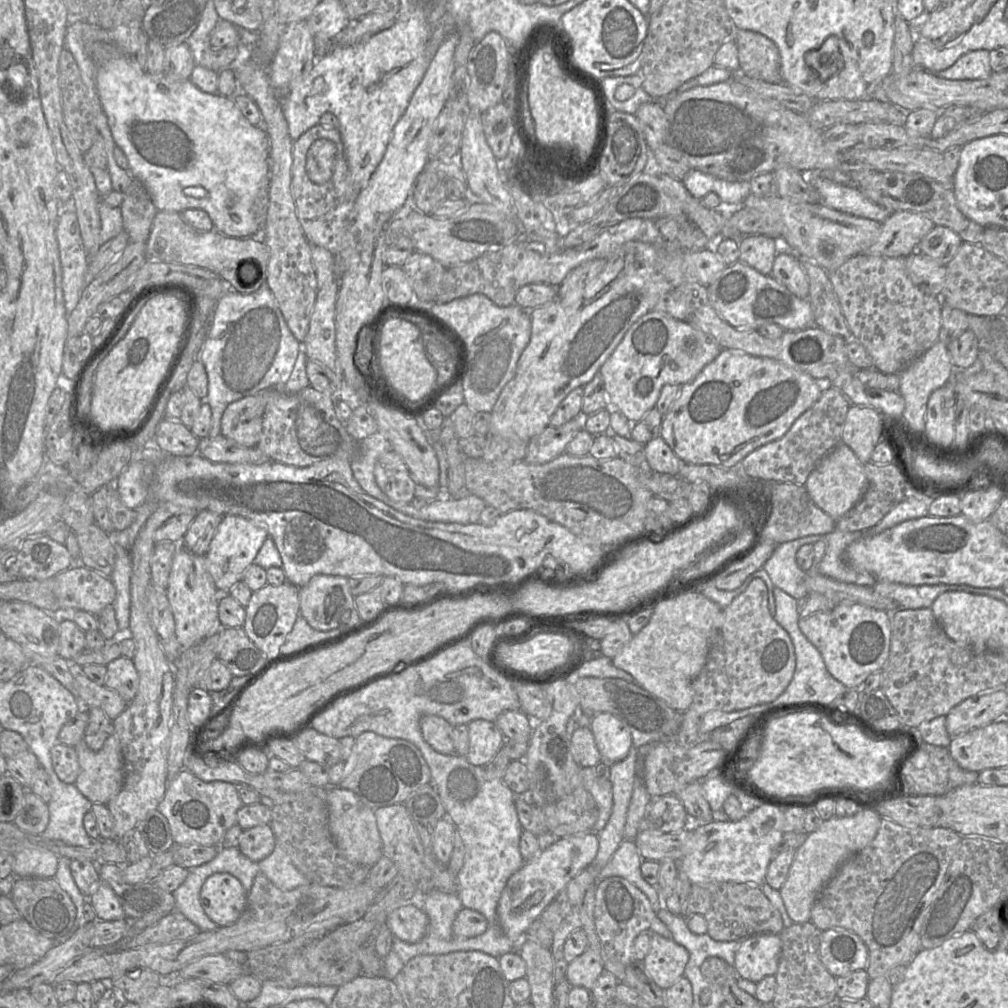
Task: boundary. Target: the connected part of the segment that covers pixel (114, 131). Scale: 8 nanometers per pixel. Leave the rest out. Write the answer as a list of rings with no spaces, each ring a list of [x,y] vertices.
[[[124,54],[111,57],[106,61],[98,61],[96,67],[96,91],[113,140],[127,157],[129,172],[146,189],[158,211],[181,213],[186,209],[203,210],[211,218],[214,229],[230,237],[249,238],[261,232],[266,217],[267,196],[269,194],[269,139],[261,126],[254,126],[247,121],[232,97],[226,97],[218,93],[205,93],[189,79],[171,80],[162,72],[154,75],[149,74]]]

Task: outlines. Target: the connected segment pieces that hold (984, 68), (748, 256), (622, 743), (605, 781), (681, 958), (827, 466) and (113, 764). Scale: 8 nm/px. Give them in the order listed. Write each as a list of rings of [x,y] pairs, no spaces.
[[[976,50],[961,56],[951,67],[935,75],[947,80],[978,80],[986,79],[992,73],[990,51]]]
[[[746,235],[738,239],[739,261],[764,275],[770,275],[778,251],[774,239],[766,235]]]
[[[603,712],[592,715],[590,729],[602,763],[612,765],[625,759],[633,747],[629,729],[611,713]]]
[[[583,767],[582,783],[593,797],[597,806],[598,818],[591,831],[598,833],[605,827],[610,818],[613,795],[609,774],[606,777],[599,777],[593,767]]]
[[[653,932],[649,951],[640,964],[659,987],[667,989],[683,977],[688,961],[689,952],[685,947]]]
[[[843,443],[837,445],[819,461],[804,484],[804,488],[814,504],[835,521],[844,516],[862,498],[866,487],[864,464]]]
[[[108,736],[99,751],[91,750],[84,741],[74,747],[80,765],[74,785],[91,802],[106,805],[124,785],[125,765],[118,736]]]

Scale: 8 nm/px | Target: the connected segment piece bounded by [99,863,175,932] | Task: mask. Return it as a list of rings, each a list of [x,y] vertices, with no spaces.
[[[113,863],[99,865],[103,883],[115,892],[125,917],[131,921],[133,932],[139,932],[175,910],[172,893],[164,891],[154,881],[129,883],[125,881],[123,866]]]

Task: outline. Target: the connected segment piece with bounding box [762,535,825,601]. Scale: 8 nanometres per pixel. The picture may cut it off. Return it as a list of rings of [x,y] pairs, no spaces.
[[[812,535],[777,545],[762,568],[769,575],[773,586],[798,601],[804,600],[808,594],[804,583],[805,572],[797,565],[796,553],[801,546],[813,545],[824,538],[825,536]]]

